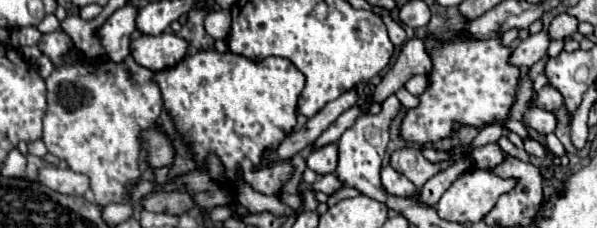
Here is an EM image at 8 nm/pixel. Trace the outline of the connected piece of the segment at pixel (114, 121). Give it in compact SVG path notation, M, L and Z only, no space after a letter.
M56 30L52 34L42 34L38 48L54 64L52 74L46 78L48 108L42 118L44 122L42 142L46 144L48 152L64 160L72 172L80 172L90 178L94 202L98 206L106 206L112 202L128 202L126 200L128 190L140 180L138 134L142 128L150 128L150 124L158 120L162 104L164 104L160 86L154 82L156 72L136 64L132 56L126 56L120 64L112 62L108 56L86 58L78 54L72 38L62 30Z

